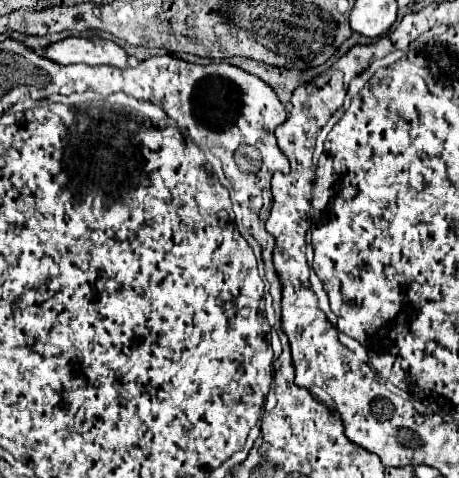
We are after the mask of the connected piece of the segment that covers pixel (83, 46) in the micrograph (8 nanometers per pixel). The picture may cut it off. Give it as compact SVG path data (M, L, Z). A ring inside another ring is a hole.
M66 38L54 42L46 50L46 58L58 64L110 64L116 68L128 66L128 54L122 46L102 38Z

